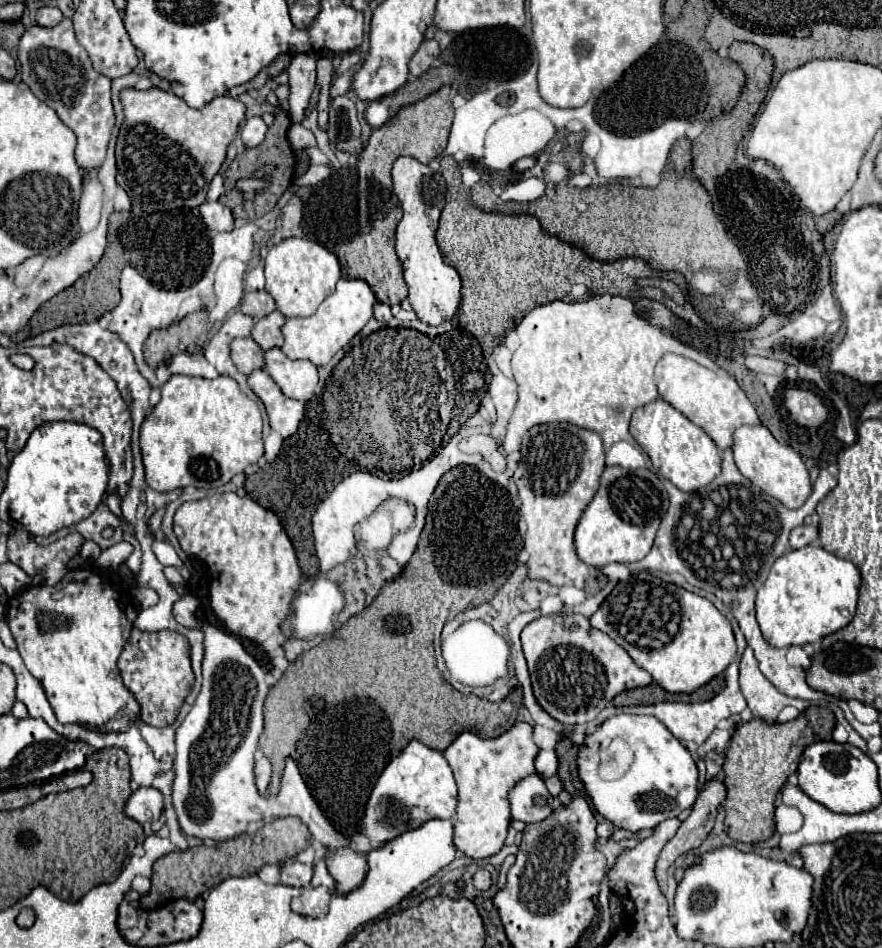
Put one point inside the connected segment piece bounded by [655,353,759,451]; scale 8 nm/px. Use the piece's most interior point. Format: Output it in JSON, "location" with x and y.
{"location":[716,403]}

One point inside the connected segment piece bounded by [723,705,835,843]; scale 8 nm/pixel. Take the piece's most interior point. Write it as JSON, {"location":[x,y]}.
{"location":[754,779]}

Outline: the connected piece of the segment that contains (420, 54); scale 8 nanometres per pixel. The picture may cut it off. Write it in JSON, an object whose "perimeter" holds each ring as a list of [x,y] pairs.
{"perimeter":[[[435,39],[423,41],[421,47],[415,51],[415,55],[409,61],[409,75],[415,79],[421,73],[425,73],[431,67],[431,63],[437,59],[439,53],[441,53],[441,49],[439,49],[439,43]]]}

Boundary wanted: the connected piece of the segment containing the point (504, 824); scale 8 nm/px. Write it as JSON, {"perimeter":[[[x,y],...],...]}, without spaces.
{"perimeter":[[[517,721],[495,739],[481,739],[475,733],[465,731],[447,747],[443,755],[449,761],[459,787],[457,815],[453,817],[455,847],[465,851],[467,857],[485,859],[499,853],[511,823],[507,795],[519,779],[535,773],[533,761],[537,753],[539,747],[533,741],[533,727],[525,721]]]}

